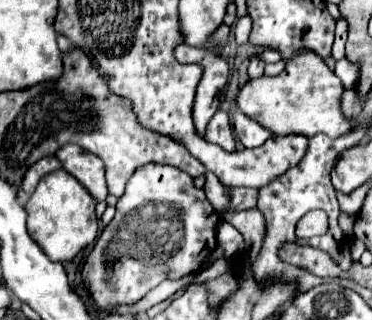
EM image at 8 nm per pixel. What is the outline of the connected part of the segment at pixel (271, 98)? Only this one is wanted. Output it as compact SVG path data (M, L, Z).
M300 51L294 55L284 71L276 77L258 77L248 81L238 93L238 109L270 129L274 135L306 135L314 137L324 133L328 137L340 137L354 129L354 119L346 117L340 107L340 99L344 93L342 81L334 71L328 69L322 57L314 51Z

